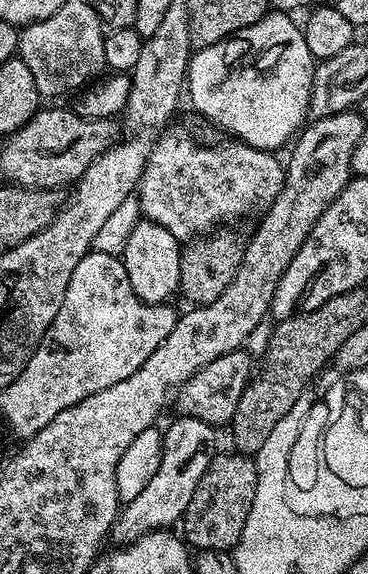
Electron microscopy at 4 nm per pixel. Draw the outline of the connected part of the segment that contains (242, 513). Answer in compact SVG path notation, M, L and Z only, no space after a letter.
M232 452L214 454L212 463L208 465L195 494L192 495L191 503L188 504L183 526L191 533L186 535L186 542L194 548L232 550L246 525L257 486L257 464L246 454Z

